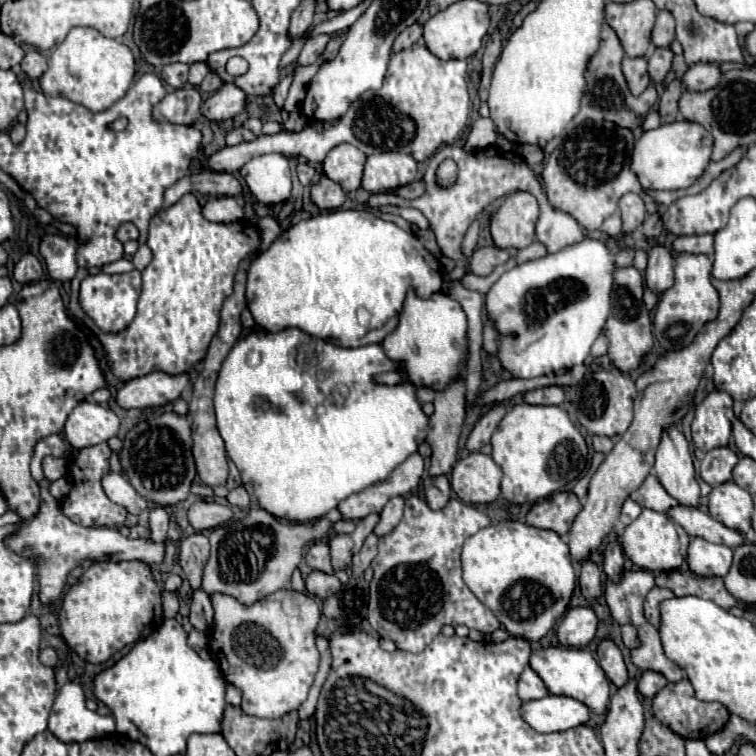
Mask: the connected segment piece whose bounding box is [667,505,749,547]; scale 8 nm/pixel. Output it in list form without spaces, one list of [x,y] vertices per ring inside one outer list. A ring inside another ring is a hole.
[[[675,505],[667,509],[667,515],[675,525],[681,525],[691,537],[703,537],[711,543],[723,543],[727,547],[749,543],[741,533],[727,529],[725,525],[721,525],[719,521],[715,521],[711,515],[703,513],[701,509]]]

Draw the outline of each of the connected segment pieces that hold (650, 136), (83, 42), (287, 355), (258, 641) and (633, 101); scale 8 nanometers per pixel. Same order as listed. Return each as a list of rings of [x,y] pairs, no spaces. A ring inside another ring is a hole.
[[[685,119],[663,123],[657,129],[645,131],[635,143],[631,169],[637,173],[639,183],[647,189],[687,189],[703,177],[711,163],[711,149],[713,137],[703,125]]]
[[[73,27],[49,55],[49,67],[39,77],[39,85],[47,95],[67,97],[97,113],[119,101],[127,93],[133,77],[135,59],[127,45],[117,39],[107,39],[91,27]]]
[[[285,329],[279,333],[267,333],[267,331],[253,331],[249,333],[245,339],[239,339],[235,343],[235,347],[231,349],[231,353],[227,355],[227,359],[221,365],[217,383],[215,383],[215,413],[217,413],[217,427],[221,437],[225,439],[225,447],[227,453],[231,457],[231,461],[237,465],[241,479],[243,479],[243,487],[247,489],[249,497],[253,503],[257,503],[259,507],[263,507],[265,511],[269,511],[271,515],[283,519],[283,521],[291,521],[291,523],[305,523],[305,521],[313,521],[319,519],[321,515],[325,515],[327,511],[335,509],[339,501],[347,499],[353,493],[359,493],[379,481],[385,481],[389,477],[389,473],[403,463],[409,455],[413,455],[419,447],[417,443],[417,435],[427,435],[427,417],[421,411],[421,405],[415,397],[415,387],[411,383],[405,385],[377,385],[373,383],[373,375],[377,373],[385,373],[389,369],[393,369],[395,363],[391,359],[387,359],[387,355],[383,353],[381,345],[365,345],[365,347],[357,347],[357,349],[345,349],[345,347],[335,347],[331,343],[313,339],[311,335],[299,331],[299,329]],[[259,361],[257,367],[253,367],[251,363]]]
[[[279,589],[255,605],[243,605],[231,595],[211,595],[215,621],[209,649],[229,683],[243,691],[243,711],[255,717],[283,717],[299,709],[319,667],[315,629],[321,619],[319,605],[305,593]]]
[[[603,25],[603,31],[601,31],[601,45],[599,45],[599,51],[597,55],[589,61],[589,69],[587,69],[587,91],[583,95],[583,101],[581,101],[581,111],[575,119],[575,123],[581,123],[585,119],[605,119],[605,121],[613,121],[617,123],[619,127],[627,127],[627,129],[637,129],[647,111],[653,109],[653,105],[657,103],[657,91],[655,87],[647,87],[647,91],[639,97],[631,95],[631,91],[627,89],[627,83],[625,83],[625,77],[621,73],[621,59],[625,57],[623,53],[623,47],[621,47],[621,41],[619,37],[615,35],[615,31],[609,27],[609,25]]]

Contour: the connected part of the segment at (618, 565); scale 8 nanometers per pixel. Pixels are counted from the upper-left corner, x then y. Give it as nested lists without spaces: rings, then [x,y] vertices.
[[[611,539],[607,545],[605,545],[605,575],[613,581],[619,581],[621,577],[621,571],[623,571],[623,547],[617,539]]]

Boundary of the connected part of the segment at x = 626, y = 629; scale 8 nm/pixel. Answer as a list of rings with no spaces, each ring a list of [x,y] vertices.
[[[623,625],[623,627],[621,627],[621,635],[623,635],[625,647],[633,649],[633,647],[639,645],[639,641],[637,641],[637,629],[635,629],[633,625]]]

